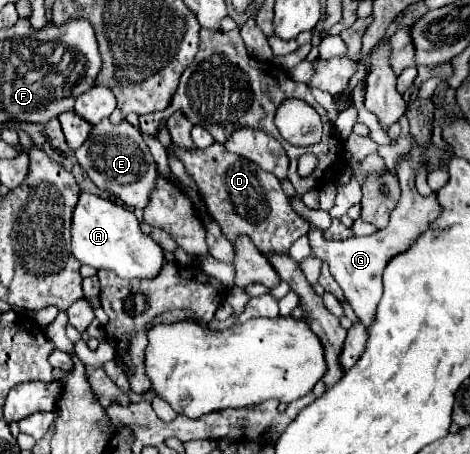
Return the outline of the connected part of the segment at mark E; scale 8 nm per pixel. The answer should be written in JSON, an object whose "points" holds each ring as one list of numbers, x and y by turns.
{"points":[[110,119,100,121,92,127,88,139,82,143,82,147,76,151,76,159,82,165,82,169,88,173,88,177,102,189,120,199,126,207,132,209,144,209,148,203,148,197,152,193,152,187,156,183,156,163,136,127,130,123,118,123,114,125]]}

